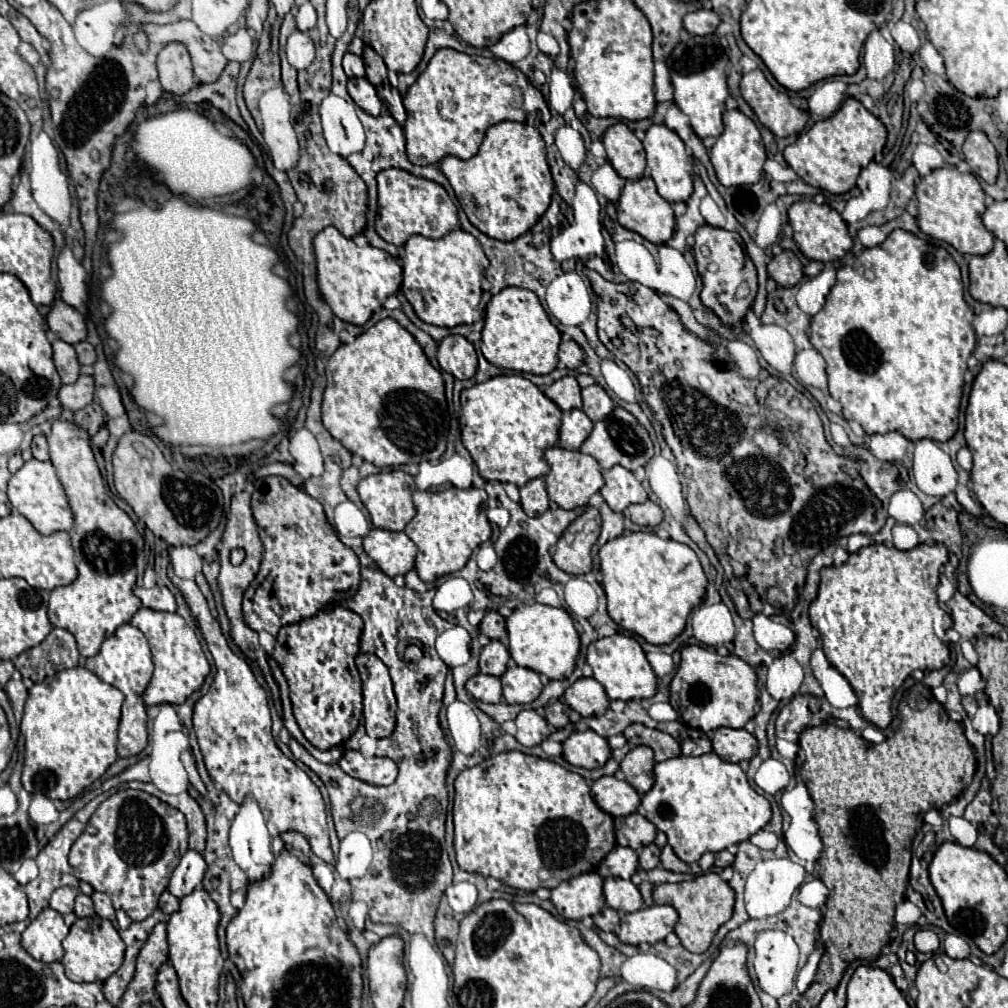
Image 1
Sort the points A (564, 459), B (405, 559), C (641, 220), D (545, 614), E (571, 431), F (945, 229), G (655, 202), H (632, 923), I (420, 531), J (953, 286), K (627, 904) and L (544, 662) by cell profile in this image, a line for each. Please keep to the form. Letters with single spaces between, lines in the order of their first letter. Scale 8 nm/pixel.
A
B
C G
D L
E
F
H
I
J
K

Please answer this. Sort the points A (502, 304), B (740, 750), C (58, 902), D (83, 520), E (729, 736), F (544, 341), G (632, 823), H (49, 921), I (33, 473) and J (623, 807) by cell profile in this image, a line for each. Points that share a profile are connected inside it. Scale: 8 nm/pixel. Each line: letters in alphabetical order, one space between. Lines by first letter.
A F
B E
C
D
G
H
I
J

